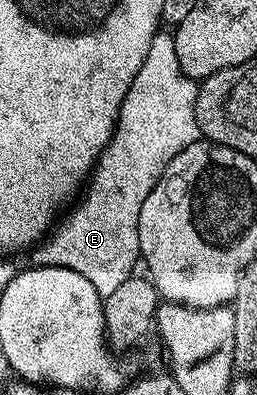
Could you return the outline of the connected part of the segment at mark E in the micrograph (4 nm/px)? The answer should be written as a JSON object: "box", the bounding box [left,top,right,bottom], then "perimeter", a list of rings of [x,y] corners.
{"box":[30,31,200,298],"perimeter":[[[166,31],[156,33],[153,43],[149,43],[149,51],[145,53],[145,63],[141,63],[141,71],[137,71],[137,79],[133,79],[121,103],[121,111],[111,141],[104,147],[78,198],[79,206],[54,226],[53,232],[46,240],[30,250],[31,257],[35,260],[32,262],[36,266],[56,265],[62,269],[77,271],[77,275],[83,275],[85,279],[89,279],[89,283],[93,283],[93,287],[102,298],[113,295],[113,291],[117,291],[117,287],[121,287],[125,279],[133,276],[136,272],[135,261],[137,265],[140,260],[141,203],[149,199],[149,191],[153,191],[167,164],[182,149],[200,140],[199,124],[195,118],[195,100],[198,94],[197,82],[192,77],[185,76],[177,63],[174,36]]]}

